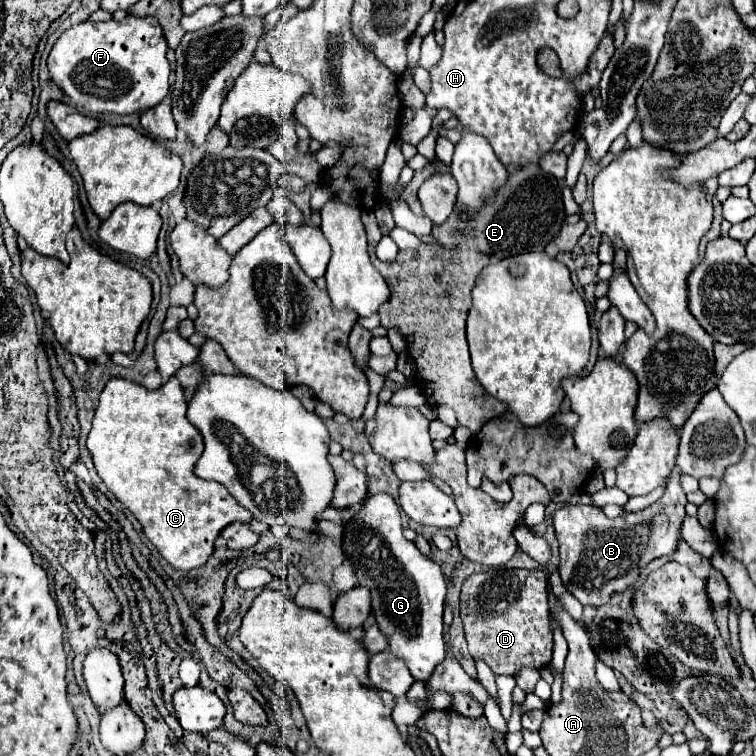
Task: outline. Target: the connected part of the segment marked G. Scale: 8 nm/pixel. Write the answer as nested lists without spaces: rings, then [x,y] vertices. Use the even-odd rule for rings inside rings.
[[[377,493],[377,495],[373,495],[373,497],[367,497],[363,503],[359,503],[359,505],[355,505],[355,507],[349,507],[349,509],[345,509],[343,511],[343,519],[345,519],[345,533],[343,533],[343,549],[345,549],[345,557],[353,563],[353,567],[355,567],[355,573],[357,573],[357,583],[359,585],[363,585],[363,587],[367,587],[369,591],[371,591],[371,601],[373,601],[373,613],[375,613],[375,617],[377,617],[377,625],[379,625],[379,629],[389,637],[389,649],[391,649],[391,653],[395,653],[397,657],[401,657],[407,665],[409,665],[409,671],[411,671],[411,675],[417,679],[417,681],[427,681],[429,677],[431,677],[431,673],[433,673],[433,669],[445,659],[445,641],[443,641],[443,601],[445,601],[445,577],[443,577],[443,573],[441,573],[441,567],[435,563],[435,561],[431,561],[429,557],[425,557],[417,547],[415,547],[415,543],[413,541],[407,541],[405,537],[403,537],[403,527],[401,527],[401,515],[399,515],[399,505],[395,503],[395,499],[391,497],[391,495],[387,495],[387,493]]]

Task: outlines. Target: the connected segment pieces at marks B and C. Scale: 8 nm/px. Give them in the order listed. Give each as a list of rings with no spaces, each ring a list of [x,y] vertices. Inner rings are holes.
[[[675,467],[667,479],[661,499],[637,513],[625,513],[609,519],[599,507],[593,505],[567,505],[555,511],[553,525],[559,539],[561,557],[559,575],[581,605],[597,607],[607,603],[615,591],[625,591],[631,587],[649,561],[677,549],[687,505],[679,477],[681,469]]]
[[[111,377],[105,385],[93,417],[93,429],[87,447],[93,455],[95,469],[109,491],[139,519],[145,535],[157,551],[179,571],[189,571],[207,563],[213,553],[213,541],[233,521],[251,521],[251,513],[241,507],[229,491],[217,481],[199,479],[193,473],[195,461],[203,453],[203,437],[187,419],[187,401],[181,383],[171,377],[159,389],[147,389],[139,383]]]

